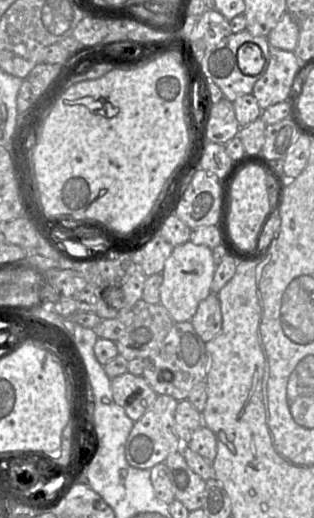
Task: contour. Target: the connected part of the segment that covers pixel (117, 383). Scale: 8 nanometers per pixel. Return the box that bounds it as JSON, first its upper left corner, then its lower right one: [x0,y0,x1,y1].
[111,371,157,421]

